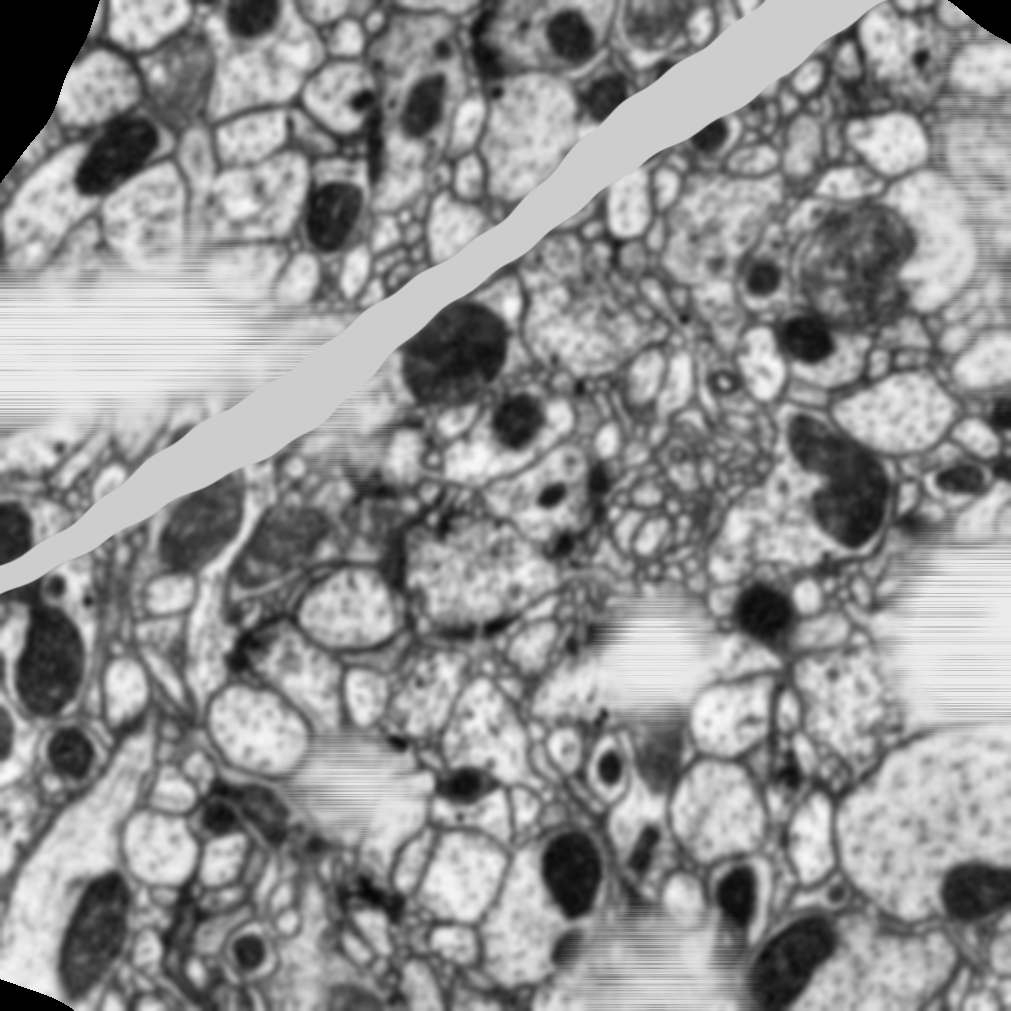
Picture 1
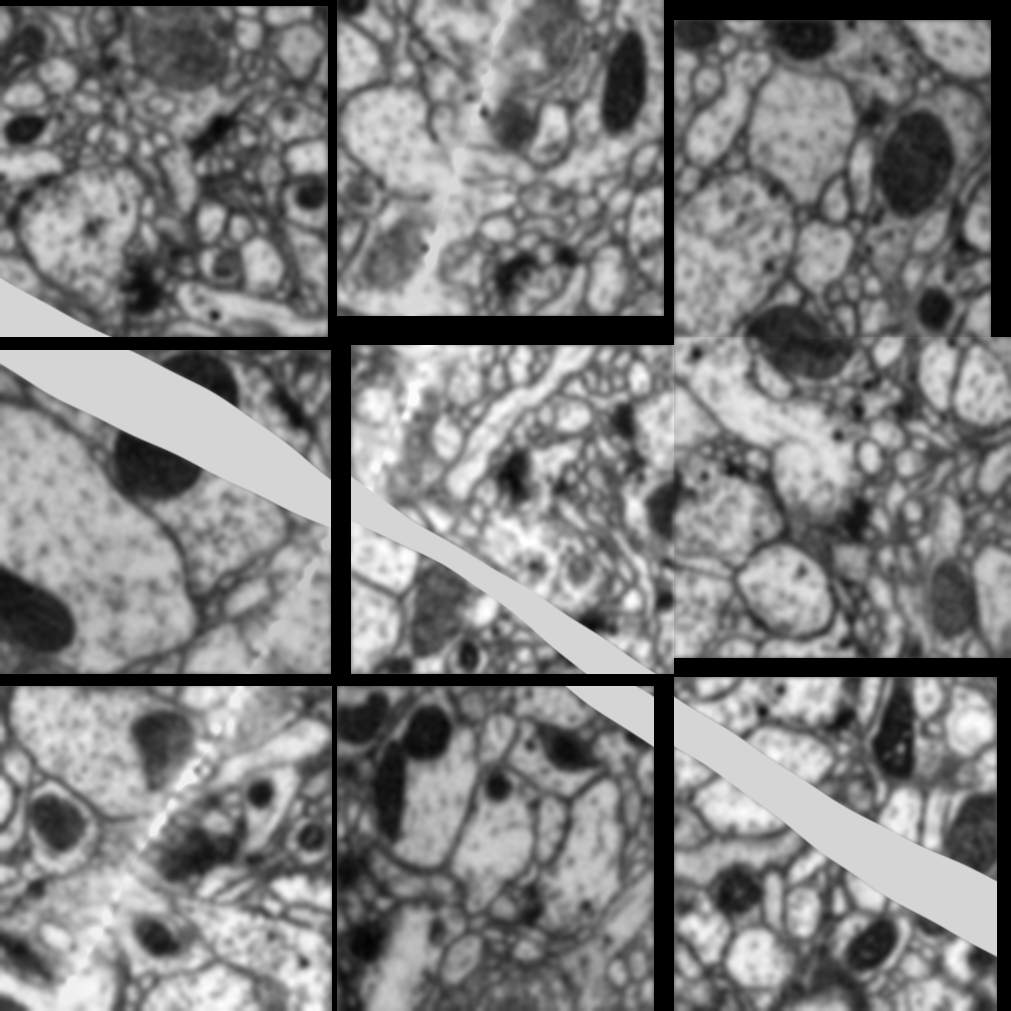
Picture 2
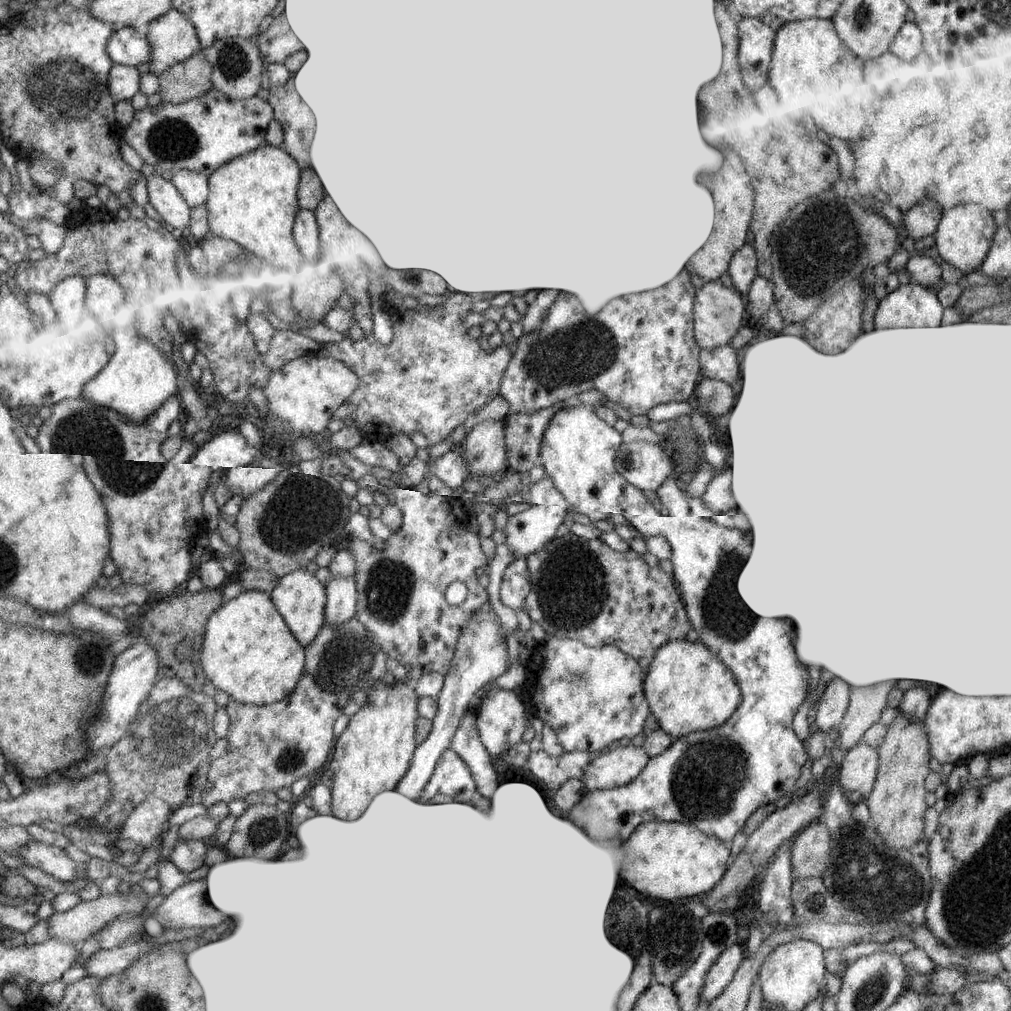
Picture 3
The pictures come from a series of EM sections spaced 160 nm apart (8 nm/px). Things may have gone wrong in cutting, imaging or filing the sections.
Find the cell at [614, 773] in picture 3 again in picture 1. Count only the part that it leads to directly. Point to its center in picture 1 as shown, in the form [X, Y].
[366, 694]

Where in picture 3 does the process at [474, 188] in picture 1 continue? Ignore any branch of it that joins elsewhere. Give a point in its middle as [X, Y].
[743, 268]

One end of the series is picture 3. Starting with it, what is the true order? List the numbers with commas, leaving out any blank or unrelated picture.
3, 2, 1

